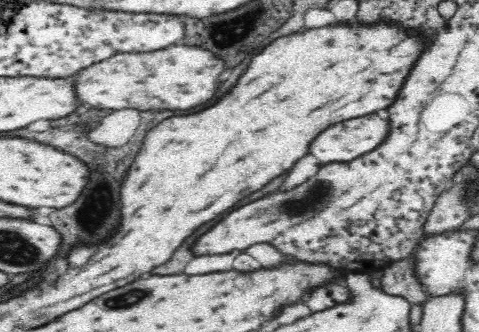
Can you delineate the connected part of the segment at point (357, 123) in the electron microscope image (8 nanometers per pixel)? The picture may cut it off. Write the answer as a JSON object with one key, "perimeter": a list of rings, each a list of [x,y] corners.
{"perimeter":[[[378,114],[346,120],[334,124],[314,140],[310,154],[320,162],[342,162],[348,164],[358,160],[362,154],[378,148],[390,132],[390,122]]]}

